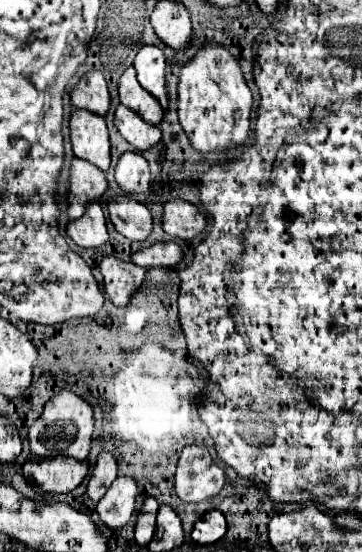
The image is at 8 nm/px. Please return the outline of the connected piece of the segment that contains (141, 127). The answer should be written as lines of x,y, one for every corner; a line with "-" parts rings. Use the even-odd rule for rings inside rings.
124,105
116,107
114,125
120,131
120,135
138,151
154,147
162,137
160,127
142,121
142,117
138,117
138,113
134,113
132,109
128,109

